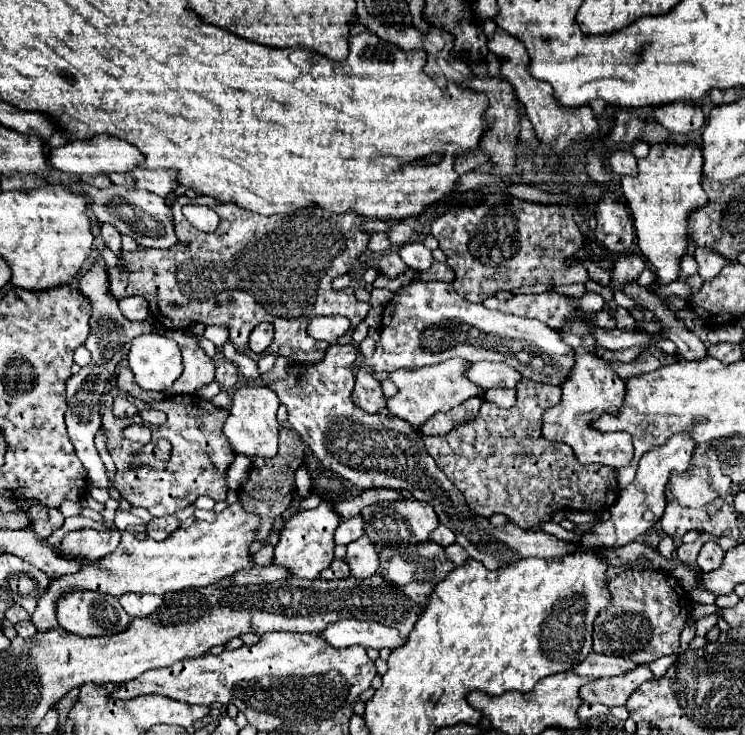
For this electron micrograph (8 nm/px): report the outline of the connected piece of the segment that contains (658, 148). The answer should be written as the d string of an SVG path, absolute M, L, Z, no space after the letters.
M654 143L648 157L638 159L638 173L622 175L620 179L620 187L634 215L638 245L656 269L654 287L672 283L680 275L680 257L688 247L686 217L692 209L708 201L702 189L702 165L702 149L696 143Z

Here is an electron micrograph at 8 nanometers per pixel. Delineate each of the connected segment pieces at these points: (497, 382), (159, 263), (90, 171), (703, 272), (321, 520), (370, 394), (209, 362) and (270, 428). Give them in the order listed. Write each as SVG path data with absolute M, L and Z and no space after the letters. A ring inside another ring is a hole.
M474 363L466 369L464 375L484 391L492 387L516 387L516 383L522 379L518 371L502 363Z
M216 203L214 209L220 215L218 231L202 233L190 225L182 215L182 205L172 205L174 225L178 233L178 245L170 249L146 249L140 247L136 253L122 251L120 261L128 267L126 273L120 269L110 269L110 291L116 299L128 295L140 295L150 303L152 315L166 329L186 329L196 321L204 325L226 325L230 331L230 341L238 351L248 349L248 337L260 323L274 325L274 341L264 353L250 353L252 359L258 355L288 357L298 363L318 363L326 355L330 343L318 341L308 335L308 323L318 315L342 315L350 319L350 331L340 339L348 343L354 327L364 321L370 303L358 301L354 293L338 293L332 287L332 279L346 275L354 269L358 257L368 249L372 233L362 229L366 217L360 217L354 211L334 213L318 205L308 205L286 217L262 217L260 213L250 213L236 203Z
M94 135L88 141L70 141L64 147L50 151L50 165L54 169L74 173L74 175L110 175L110 173L130 173L136 167L142 167L144 155L128 141L122 141L112 135Z
M696 247L696 249L694 249L694 259L696 259L696 263L698 263L698 275L700 275L704 281L714 279L714 277L720 273L720 269L728 263L722 255L714 253L714 251L708 249L708 247Z
M322 501L316 509L310 511L296 511L290 521L280 531L280 541L274 547L274 559L272 565L286 567L290 571L290 577L300 579L316 579L318 573L326 567L330 567L334 559L334 529L340 525L338 515L332 511L332 505Z
M364 367L356 375L356 385L352 391L352 403L366 413L376 413L380 407L386 405L386 399L382 397L380 383Z
M168 331L168 337L172 337L182 351L182 361L184 361L184 371L180 379L166 391L168 395L178 395L178 393L194 393L198 387L204 387L214 381L214 359L210 359L206 353L196 353L198 351L198 339L188 337L178 331Z
M244 385L234 391L230 417L224 423L224 433L234 449L234 453L250 457L274 457L278 451L278 421L276 411L280 401L272 389L266 385Z

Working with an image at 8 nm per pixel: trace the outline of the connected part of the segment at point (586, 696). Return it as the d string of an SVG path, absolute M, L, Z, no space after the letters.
M638 665L622 675L598 677L580 687L580 699L586 703L602 703L606 707L626 705L628 697L646 681L654 679L648 665Z

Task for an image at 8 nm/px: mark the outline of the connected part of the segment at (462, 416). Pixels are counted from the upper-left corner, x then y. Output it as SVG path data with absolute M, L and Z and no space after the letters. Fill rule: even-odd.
M470 397L468 401L464 401L462 405L446 411L446 413L434 413L426 423L424 427L420 429L424 435L444 435L448 433L450 429L454 429L458 423L474 417L474 413L478 411L482 403L482 397Z

